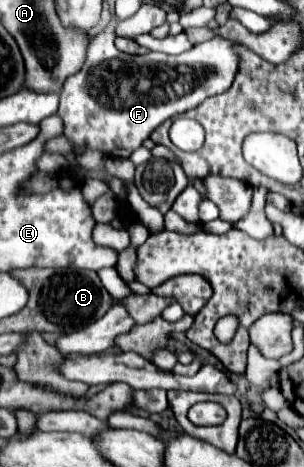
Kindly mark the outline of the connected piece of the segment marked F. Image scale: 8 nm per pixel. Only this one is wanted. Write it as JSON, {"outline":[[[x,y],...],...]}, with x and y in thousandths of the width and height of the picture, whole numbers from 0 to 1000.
{"outline":[[[365,47],[299,86],[280,141],[207,180],[188,244],[214,266],[207,287],[260,313],[260,325],[319,317],[359,334],[424,338],[530,261],[757,188],[793,124],[773,107],[780,90],[720,73],[589,120],[536,111],[431,120],[378,103],[378,56]]]}

